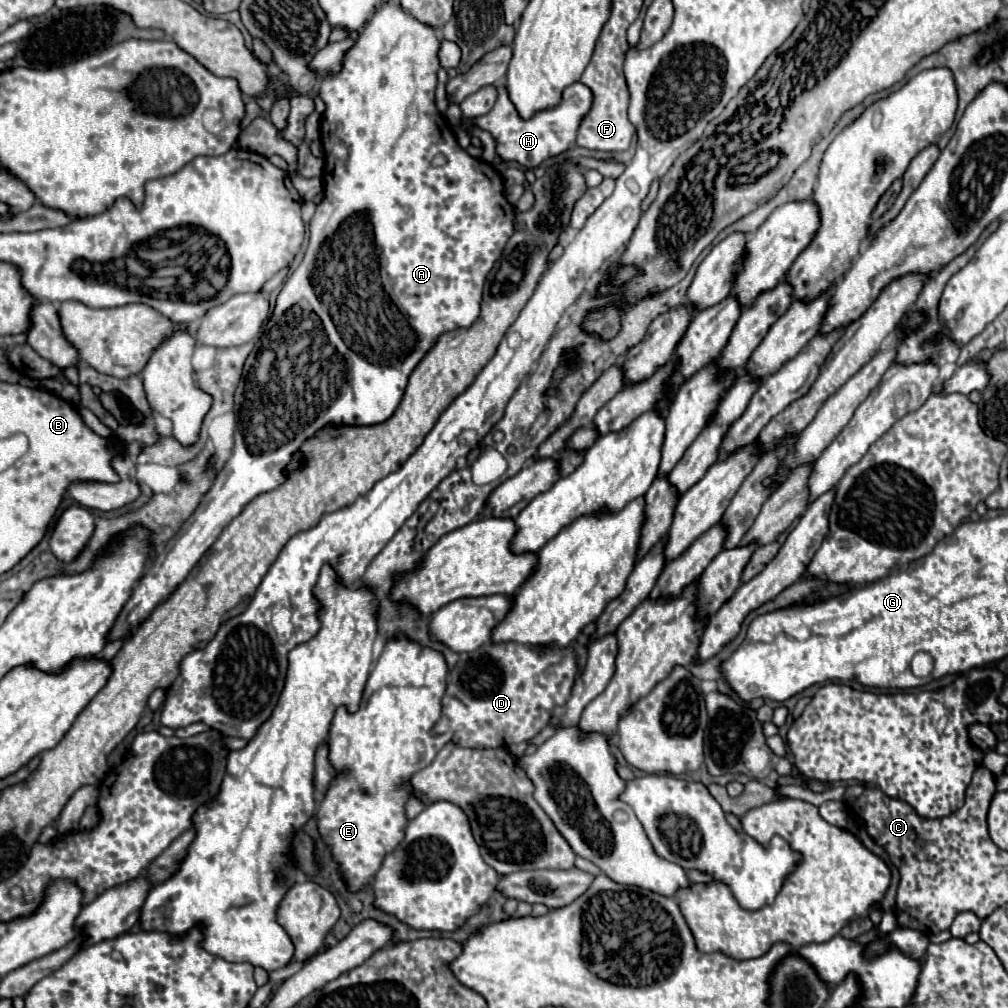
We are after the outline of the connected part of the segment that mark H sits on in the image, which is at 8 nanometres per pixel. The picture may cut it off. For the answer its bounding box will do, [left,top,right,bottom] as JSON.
[456,82,592,168]

